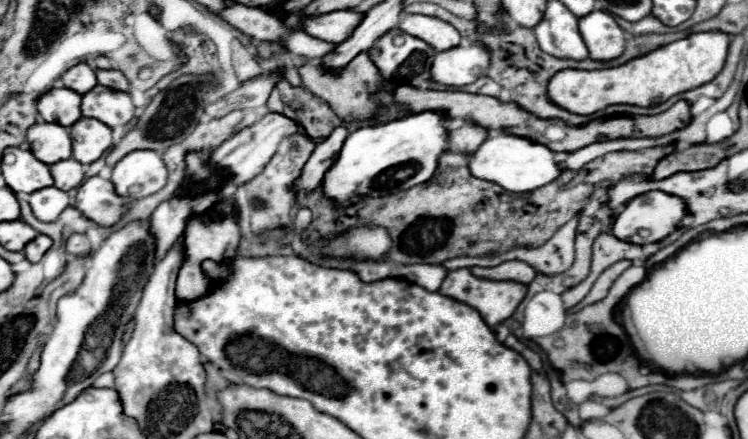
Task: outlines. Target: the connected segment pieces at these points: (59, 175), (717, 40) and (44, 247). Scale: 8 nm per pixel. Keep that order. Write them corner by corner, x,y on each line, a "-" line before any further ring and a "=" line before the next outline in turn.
66,159
66,161
58,161
54,165
50,165
50,173
54,177
54,185
62,191
70,191
74,187
78,187
84,179
84,165
74,161
74,159
=
722,31
690,33
684,39
662,45
618,67
596,69
596,71
562,69
550,79
548,95
556,105
578,115
590,115
594,111
600,111
616,103
650,107
650,105
670,99
672,95
684,93
688,89
694,89
712,81
724,67
728,45
730,45
730,35
=
36,235
36,237
24,247
24,255
26,255
26,259
28,259
30,263
36,263
36,261
40,261
40,257
50,249
50,245
52,245
52,239
50,239
50,237
46,237
46,235

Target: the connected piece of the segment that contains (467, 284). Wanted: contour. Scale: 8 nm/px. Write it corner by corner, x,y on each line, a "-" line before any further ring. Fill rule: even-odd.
456,269
456,271
450,271
448,277
444,279
442,283
442,289
440,293
446,295
446,297
452,297
456,301
462,301
470,307
474,307
482,319
494,329
496,325
500,325
502,321
506,321
514,311
516,307
522,303
522,299
526,297
526,285
524,283
516,283
516,281
490,281
490,279
480,279
480,277
474,277
468,269

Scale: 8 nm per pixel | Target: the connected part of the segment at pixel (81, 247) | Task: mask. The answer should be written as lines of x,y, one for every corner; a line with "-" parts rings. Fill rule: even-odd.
72,233
66,241
66,253
68,255
88,255
92,251
92,245
84,233

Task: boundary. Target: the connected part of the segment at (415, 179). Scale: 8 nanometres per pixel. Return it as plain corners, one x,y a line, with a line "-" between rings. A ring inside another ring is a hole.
422,111
352,131
336,163
324,175
322,187
326,197
340,205
354,195
382,197
428,181
438,167
438,157
448,149
446,121
446,111

